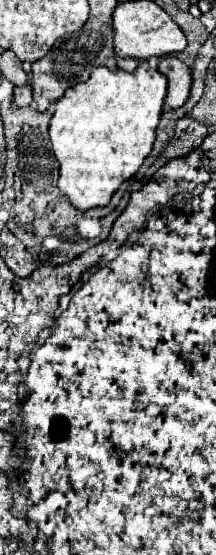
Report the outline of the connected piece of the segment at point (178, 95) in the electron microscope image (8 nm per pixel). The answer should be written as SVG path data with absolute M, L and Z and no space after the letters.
M165 56L159 62L159 72L167 76L169 88L165 104L169 108L179 108L187 102L191 90L191 68L173 56Z

